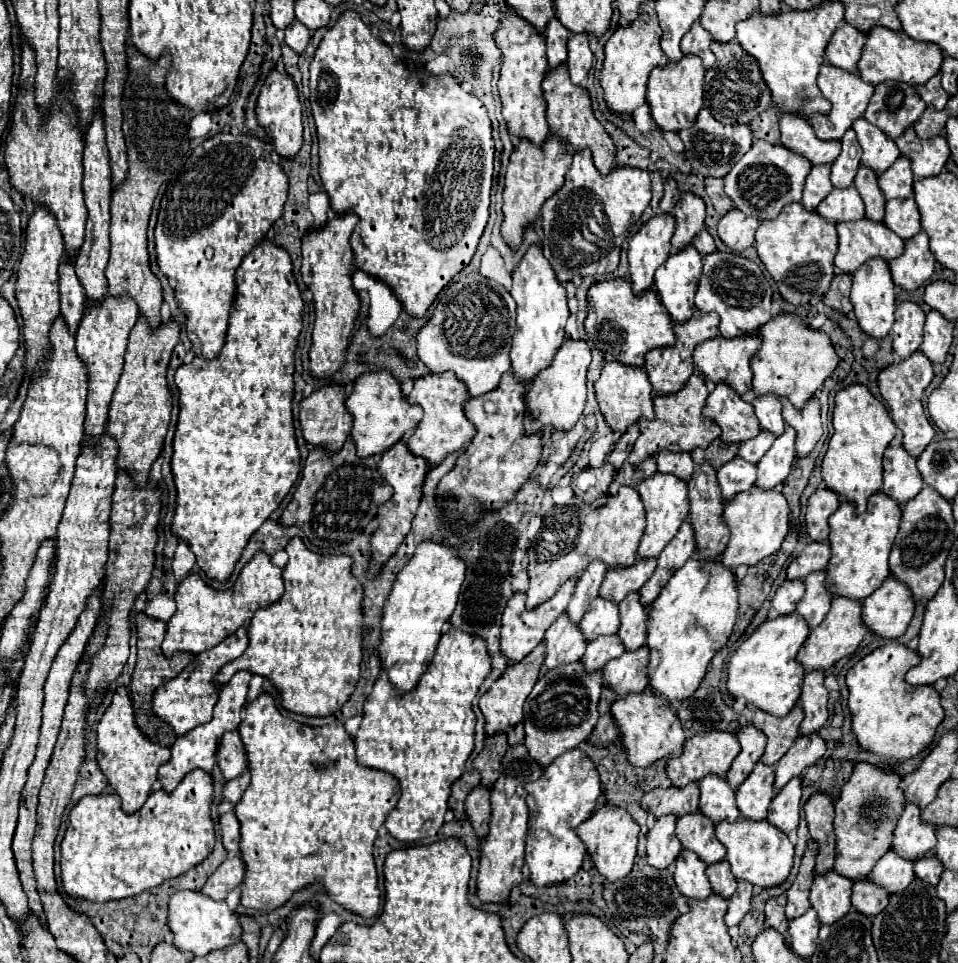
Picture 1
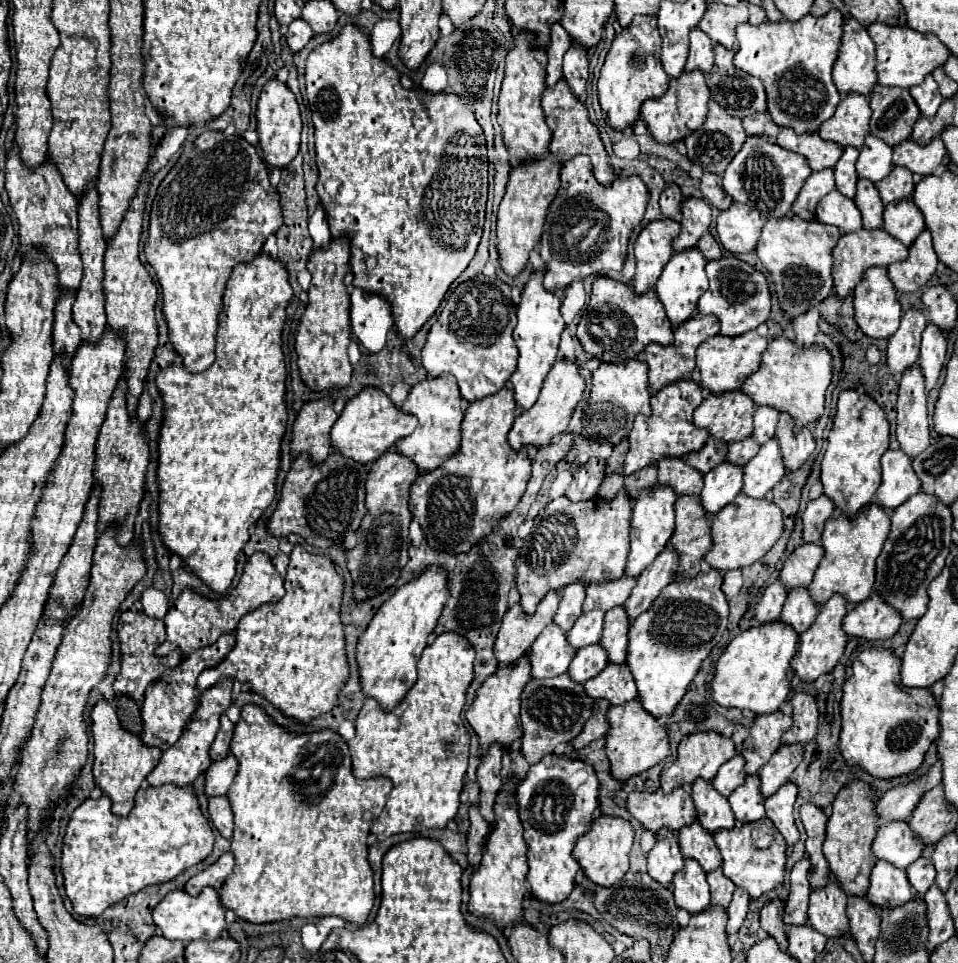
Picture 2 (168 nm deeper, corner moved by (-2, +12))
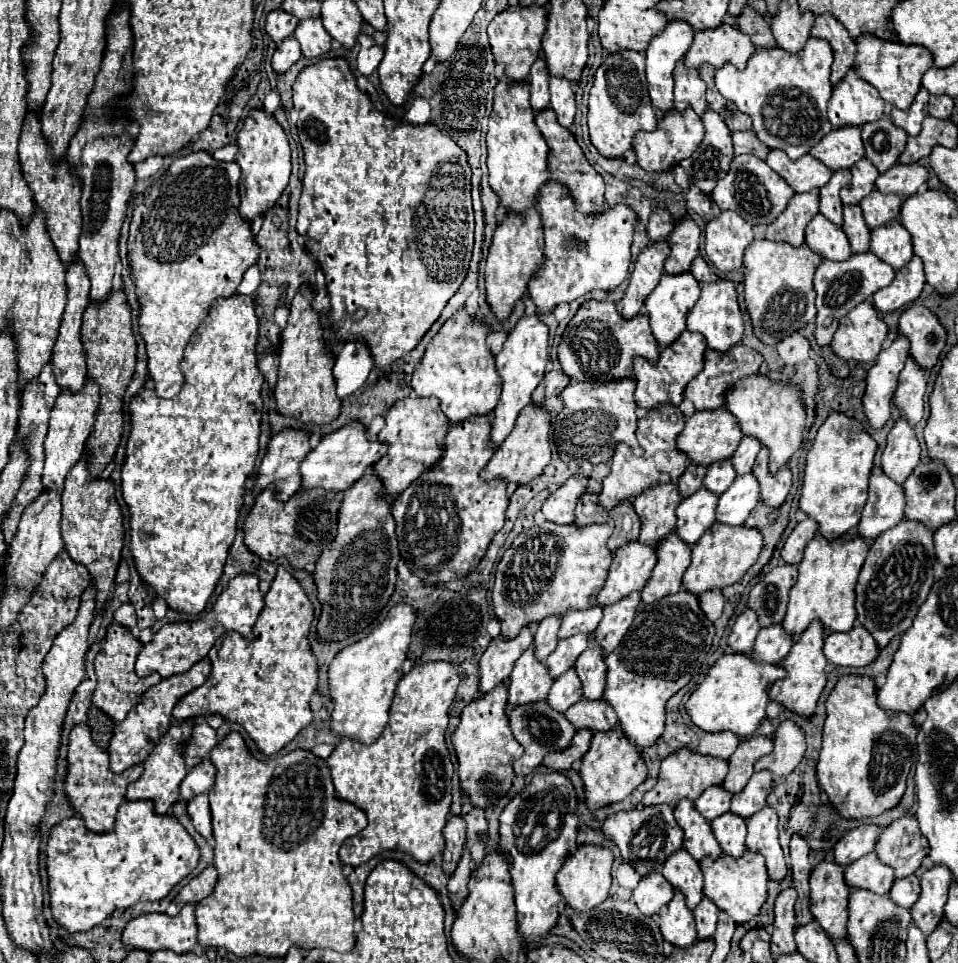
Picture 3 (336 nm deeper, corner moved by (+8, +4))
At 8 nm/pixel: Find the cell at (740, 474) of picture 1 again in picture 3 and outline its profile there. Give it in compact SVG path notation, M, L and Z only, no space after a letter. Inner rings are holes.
M704 486L696 494L684 498L676 510L678 536L688 544L700 540L700 536L716 522L716 504L718 496L714 492L708 492Z

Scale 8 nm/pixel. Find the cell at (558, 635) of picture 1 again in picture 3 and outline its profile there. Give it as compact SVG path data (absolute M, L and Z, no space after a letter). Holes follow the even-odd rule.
M530 646L528 652L524 652L514 664L508 684L508 704L518 706L534 700L544 700L552 684L554 680L552 676L548 676L546 664L536 660L534 648Z

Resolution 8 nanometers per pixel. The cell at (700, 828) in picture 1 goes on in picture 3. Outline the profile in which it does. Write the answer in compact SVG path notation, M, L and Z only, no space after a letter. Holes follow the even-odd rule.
M680 848L662 864L662 874L674 888L678 888L686 896L688 908L694 910L696 904L702 900L704 884L698 862L692 860L692 856L688 856L688 852Z

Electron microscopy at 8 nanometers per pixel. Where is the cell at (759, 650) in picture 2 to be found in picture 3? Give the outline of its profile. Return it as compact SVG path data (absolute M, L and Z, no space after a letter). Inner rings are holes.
M724 654L708 670L704 682L692 692L686 702L686 712L692 722L706 732L730 730L738 736L750 736L766 718L766 704L770 702L770 688L786 672L780 664L756 664L750 654Z

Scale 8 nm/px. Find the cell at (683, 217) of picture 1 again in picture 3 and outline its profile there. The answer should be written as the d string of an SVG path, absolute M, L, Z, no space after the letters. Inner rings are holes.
M692 218L678 220L672 234L668 236L670 244L670 256L664 264L664 270L668 274L680 274L686 272L692 264L692 260L698 256L698 244L700 244L700 228Z

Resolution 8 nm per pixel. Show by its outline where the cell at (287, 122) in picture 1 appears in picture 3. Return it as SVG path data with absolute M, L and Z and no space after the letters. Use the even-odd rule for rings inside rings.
M256 108L248 114L244 128L238 132L238 148L236 162L242 168L240 176L240 206L238 212L246 220L254 220L254 216L266 212L276 204L282 190L288 186L290 178L290 144L284 128L278 120L268 114L264 108Z

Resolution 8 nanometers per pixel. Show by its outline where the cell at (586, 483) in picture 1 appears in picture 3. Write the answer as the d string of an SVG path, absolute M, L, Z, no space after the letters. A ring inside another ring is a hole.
M576 474L568 478L556 492L552 492L542 506L542 514L546 516L546 520L556 524L572 524L574 522L572 512L576 508L576 500L584 494L586 484L588 478Z

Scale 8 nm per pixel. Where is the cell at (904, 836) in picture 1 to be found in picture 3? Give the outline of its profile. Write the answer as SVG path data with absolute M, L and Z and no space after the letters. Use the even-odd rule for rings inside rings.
M870 852L870 854L862 856L860 860L848 864L844 876L848 880L848 886L868 888L876 894L886 894L894 882L892 868L888 868L888 864L884 864L876 856L876 852Z

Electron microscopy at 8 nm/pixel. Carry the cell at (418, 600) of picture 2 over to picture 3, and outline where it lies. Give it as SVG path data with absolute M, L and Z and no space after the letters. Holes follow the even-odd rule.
M396 604L366 638L340 650L330 664L328 680L330 696L334 700L330 728L338 736L348 736L352 740L372 744L382 734L398 682L402 678L402 664L408 654L412 624L416 624L416 612L412 612L408 604Z

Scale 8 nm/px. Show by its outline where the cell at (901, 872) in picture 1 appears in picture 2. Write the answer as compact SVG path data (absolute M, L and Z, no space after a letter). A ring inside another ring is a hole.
M876 862L870 874L868 902L876 908L896 908L912 900L912 888L906 880L906 872L890 868L890 864Z

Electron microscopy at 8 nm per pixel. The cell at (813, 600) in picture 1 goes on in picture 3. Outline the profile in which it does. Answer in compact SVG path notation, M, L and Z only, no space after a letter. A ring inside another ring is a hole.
M770 624L758 632L756 644L752 648L752 658L758 662L778 664L784 660L786 652L794 646L794 636L784 632L782 624Z

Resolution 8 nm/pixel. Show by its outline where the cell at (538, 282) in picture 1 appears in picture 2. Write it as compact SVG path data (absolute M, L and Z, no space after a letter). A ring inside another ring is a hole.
M544 270L534 272L530 282L526 284L526 288L522 290L520 308L518 308L518 324L512 334L520 356L518 356L518 368L512 374L510 384L512 384L516 406L520 410L528 410L530 406L534 406L534 400L538 400L542 382L544 382L546 374L550 372L552 364L556 362L560 334L566 326L564 318L560 314L560 298L542 288L542 276L544 276Z

